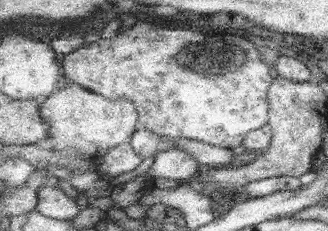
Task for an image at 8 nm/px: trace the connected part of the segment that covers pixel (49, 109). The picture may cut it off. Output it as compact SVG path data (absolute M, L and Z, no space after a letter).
M65 82L62 88L56 91L43 103L40 103L40 112L50 124L50 136L56 150L77 150L84 158L106 156L113 148L129 142L139 123L139 109L131 100L108 100L99 93L92 92L80 85Z

